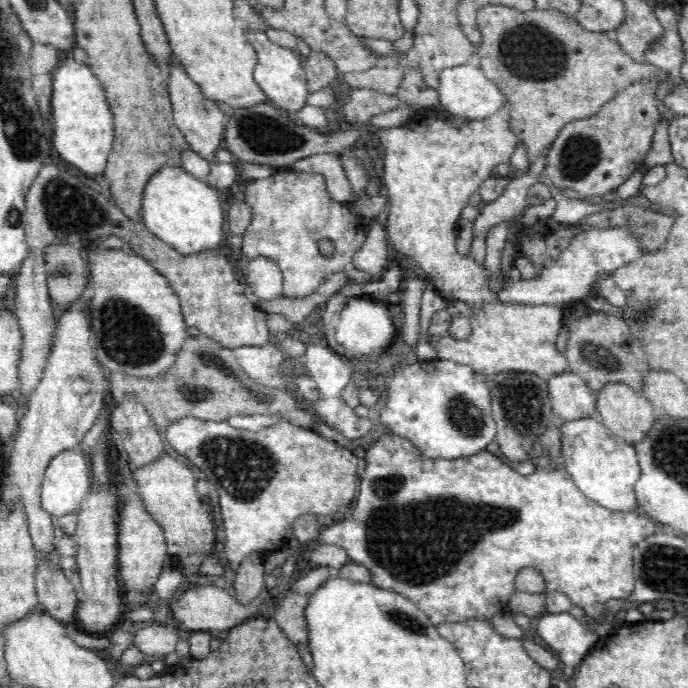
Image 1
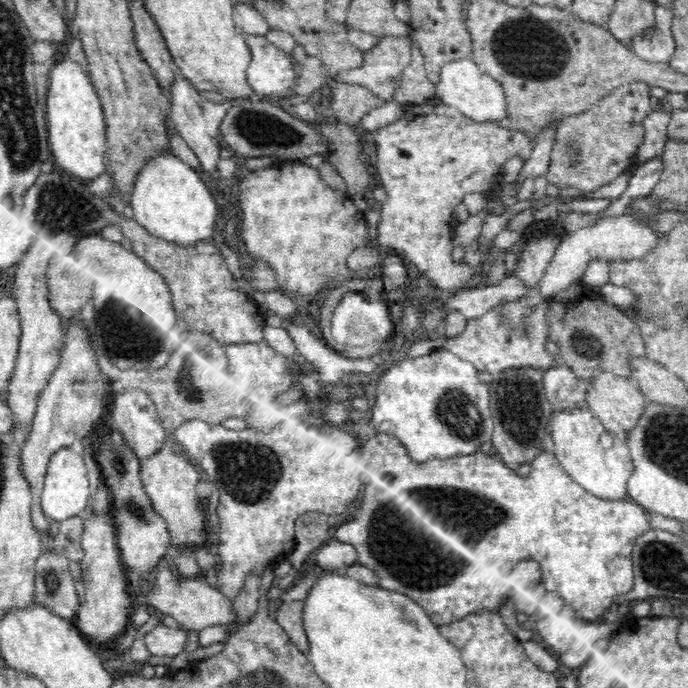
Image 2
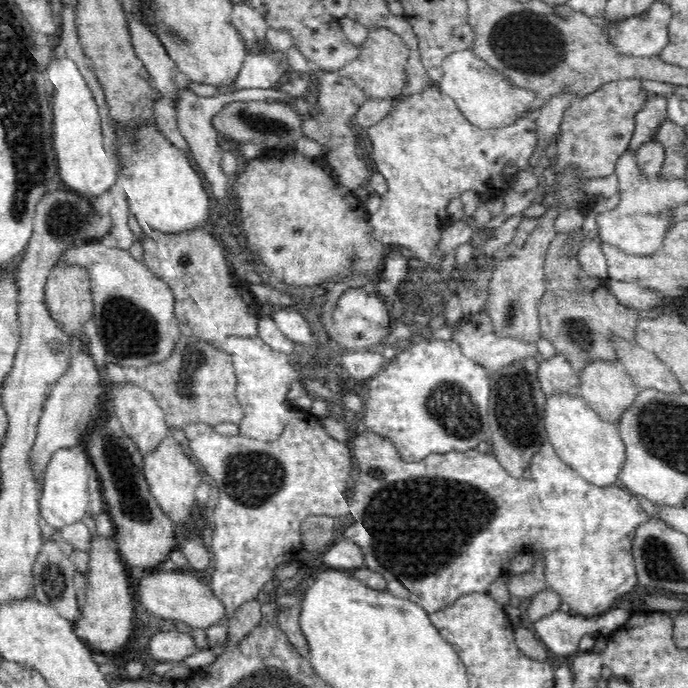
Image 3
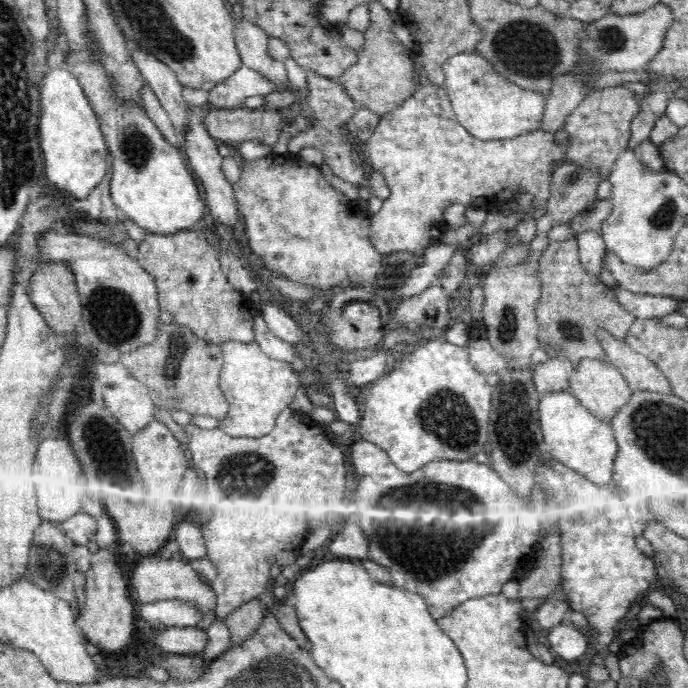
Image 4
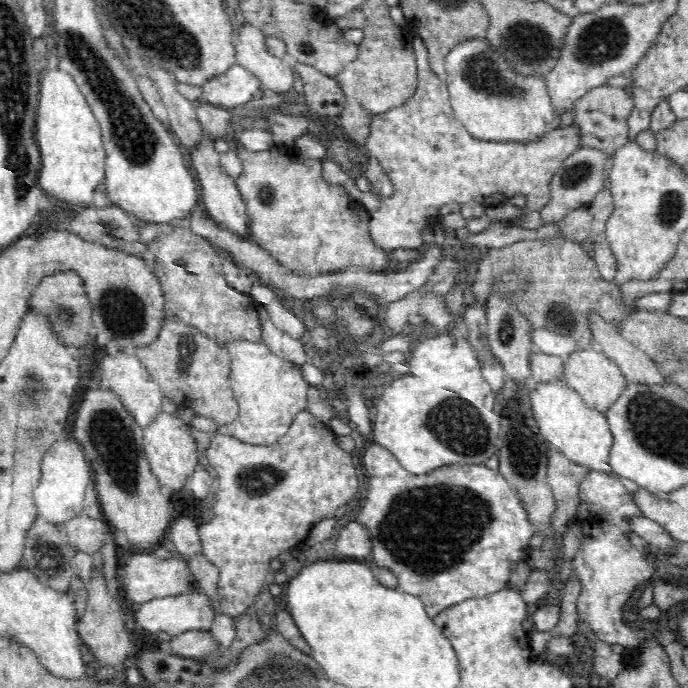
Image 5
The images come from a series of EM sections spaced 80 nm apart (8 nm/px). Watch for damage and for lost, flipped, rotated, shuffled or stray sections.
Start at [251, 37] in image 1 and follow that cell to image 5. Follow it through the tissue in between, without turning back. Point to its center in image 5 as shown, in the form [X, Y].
[234, 87]

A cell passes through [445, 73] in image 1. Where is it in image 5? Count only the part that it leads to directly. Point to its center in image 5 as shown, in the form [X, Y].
[495, 104]

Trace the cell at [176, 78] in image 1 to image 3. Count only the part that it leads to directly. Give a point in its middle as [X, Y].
[196, 115]

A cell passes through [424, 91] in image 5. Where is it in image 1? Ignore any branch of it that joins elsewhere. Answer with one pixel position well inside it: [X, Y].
[431, 169]

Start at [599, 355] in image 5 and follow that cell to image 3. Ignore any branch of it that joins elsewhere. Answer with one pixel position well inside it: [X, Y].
[605, 386]

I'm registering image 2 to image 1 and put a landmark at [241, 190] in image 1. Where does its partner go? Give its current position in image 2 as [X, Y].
[238, 188]

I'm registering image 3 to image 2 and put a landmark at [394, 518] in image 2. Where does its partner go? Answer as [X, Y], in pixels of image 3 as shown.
[386, 509]

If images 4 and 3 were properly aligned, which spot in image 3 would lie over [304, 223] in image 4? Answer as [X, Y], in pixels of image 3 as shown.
[305, 216]

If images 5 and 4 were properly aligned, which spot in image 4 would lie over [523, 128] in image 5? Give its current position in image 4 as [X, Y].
[523, 131]

